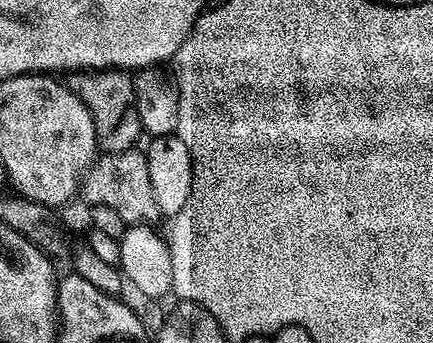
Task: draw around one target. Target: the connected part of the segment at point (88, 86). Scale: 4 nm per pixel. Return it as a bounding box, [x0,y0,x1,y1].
[66,68,141,154]

